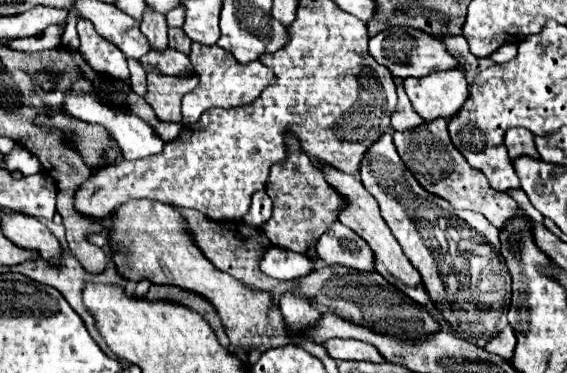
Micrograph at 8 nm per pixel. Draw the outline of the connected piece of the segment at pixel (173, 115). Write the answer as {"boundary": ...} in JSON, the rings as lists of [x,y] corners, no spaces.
{"boundary":[[[152,71],[152,73],[148,73],[148,93],[144,99],[154,109],[156,117],[160,121],[182,123],[180,101],[196,85],[198,85],[196,75],[190,75],[186,79],[176,79],[176,77],[164,77],[164,75]]]}

